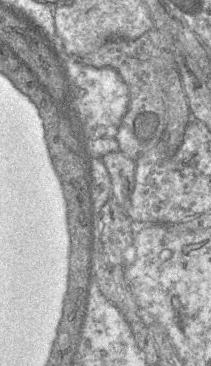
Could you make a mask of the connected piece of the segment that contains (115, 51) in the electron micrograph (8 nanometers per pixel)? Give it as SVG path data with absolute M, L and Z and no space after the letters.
M152 29L139 38L115 39L80 58L85 65L115 69L129 88L129 104L117 132L120 151L136 160L145 151L160 145L167 125L165 105L166 77L177 70L174 39L168 33Z

